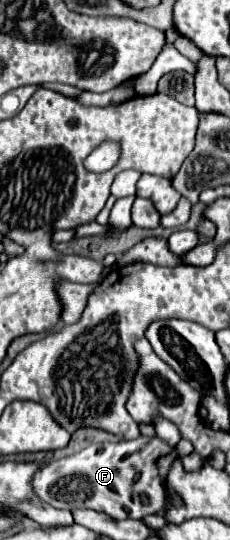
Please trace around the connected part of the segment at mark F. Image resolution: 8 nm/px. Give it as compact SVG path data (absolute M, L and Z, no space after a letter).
M140 437L132 441L96 443L88 445L80 453L50 461L40 467L32 477L32 493L58 509L94 509L114 519L142 519L158 513L164 507L164 483L172 459L176 459L174 447L160 437Z

